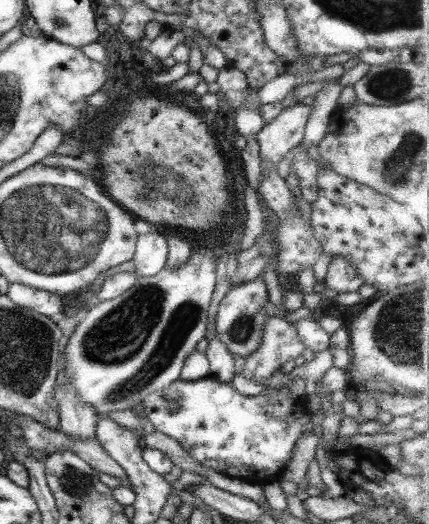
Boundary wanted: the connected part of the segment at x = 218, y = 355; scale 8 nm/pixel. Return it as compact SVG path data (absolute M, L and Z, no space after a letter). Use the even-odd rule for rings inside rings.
M213 331L206 339L207 346L205 348L205 356L209 365L209 378L229 383L234 376L231 353L219 340L216 331Z

